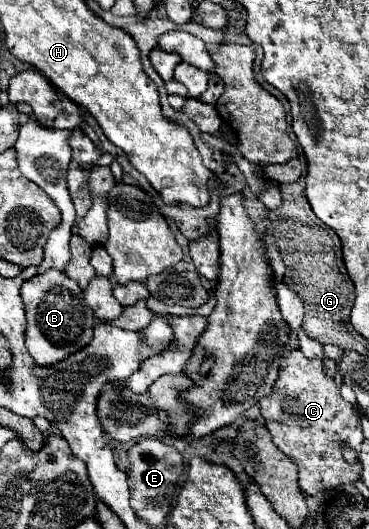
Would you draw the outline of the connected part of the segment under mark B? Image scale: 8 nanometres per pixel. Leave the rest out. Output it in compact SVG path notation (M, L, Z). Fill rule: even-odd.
M47 270L39 276L33 276L21 286L21 298L27 314L25 346L39 366L53 366L65 360L93 338L95 316L85 304L83 290L63 272Z

